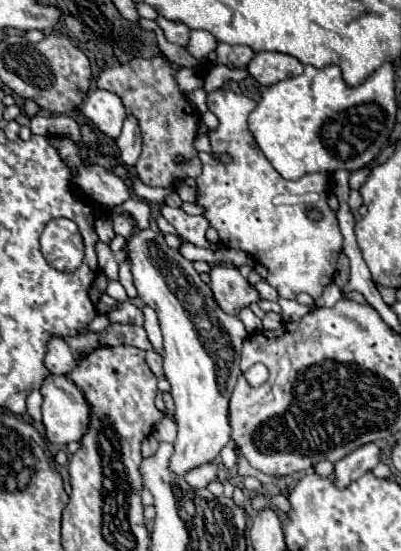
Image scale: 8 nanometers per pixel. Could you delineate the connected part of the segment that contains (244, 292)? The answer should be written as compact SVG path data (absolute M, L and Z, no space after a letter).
M214 265L210 269L210 279L212 279L210 287L214 291L214 297L226 313L238 315L242 307L248 307L254 301L260 303L264 311L280 313L280 305L270 301L260 301L258 291L232 265Z

